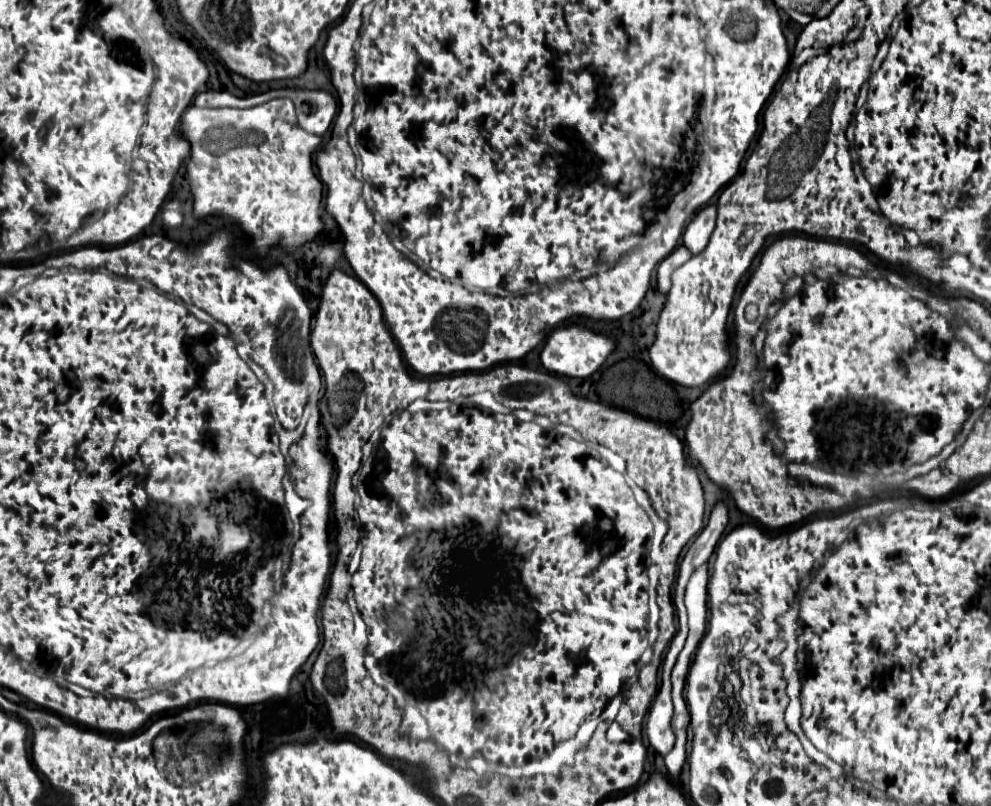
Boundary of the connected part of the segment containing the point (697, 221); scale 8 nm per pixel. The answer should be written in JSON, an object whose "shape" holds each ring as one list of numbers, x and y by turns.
{"shape":[[708,204,688,224,682,240,684,240,684,246,692,254,698,254,698,252,702,252,706,248,706,244,710,240,710,234,714,230,714,224,716,224,716,214,718,214,716,204]]}

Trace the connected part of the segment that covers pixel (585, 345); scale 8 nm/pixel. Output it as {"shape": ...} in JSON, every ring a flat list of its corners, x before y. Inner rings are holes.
{"shape":[[568,324,568,326,556,328,548,336,548,340,542,348,540,360,542,360,544,368,552,374,566,376,566,378,588,378,606,362,606,358,612,354,614,348,616,348,616,342,612,338,608,338,606,334,594,332,582,324]]}

